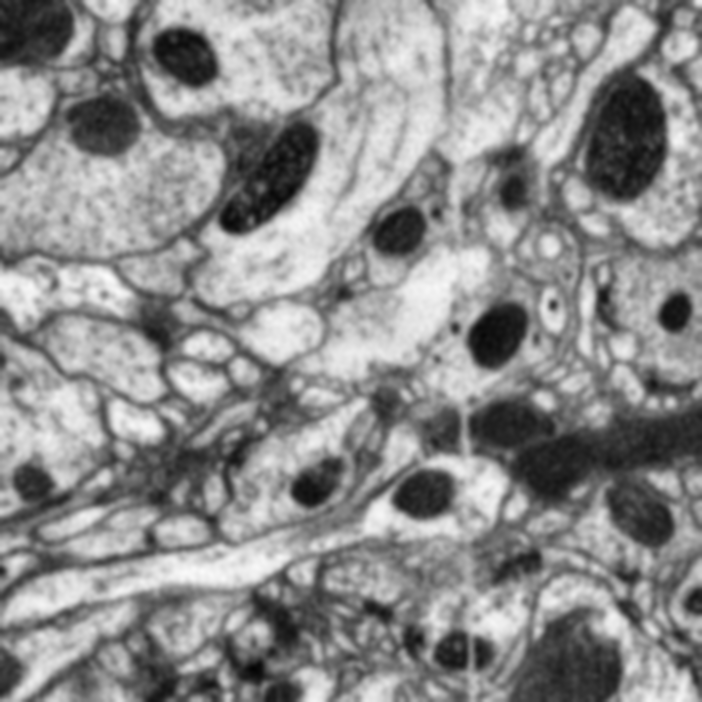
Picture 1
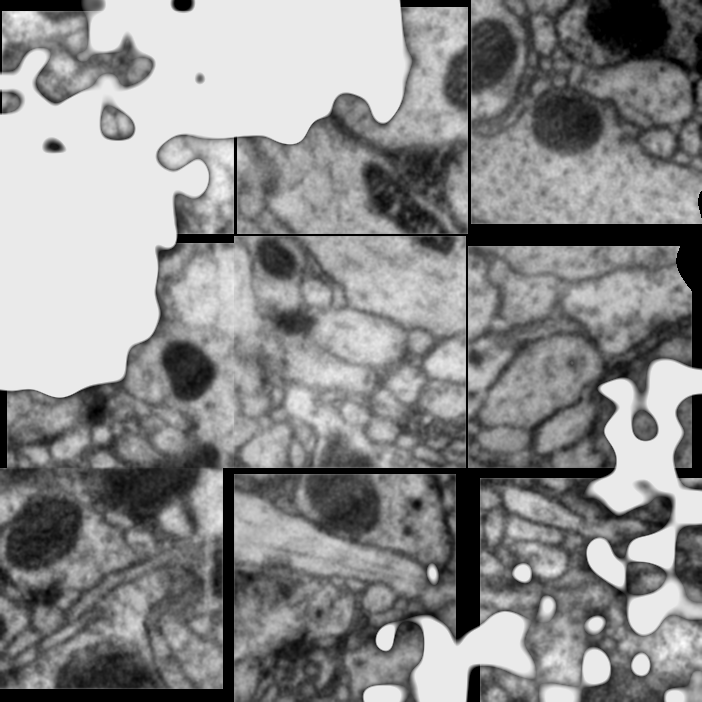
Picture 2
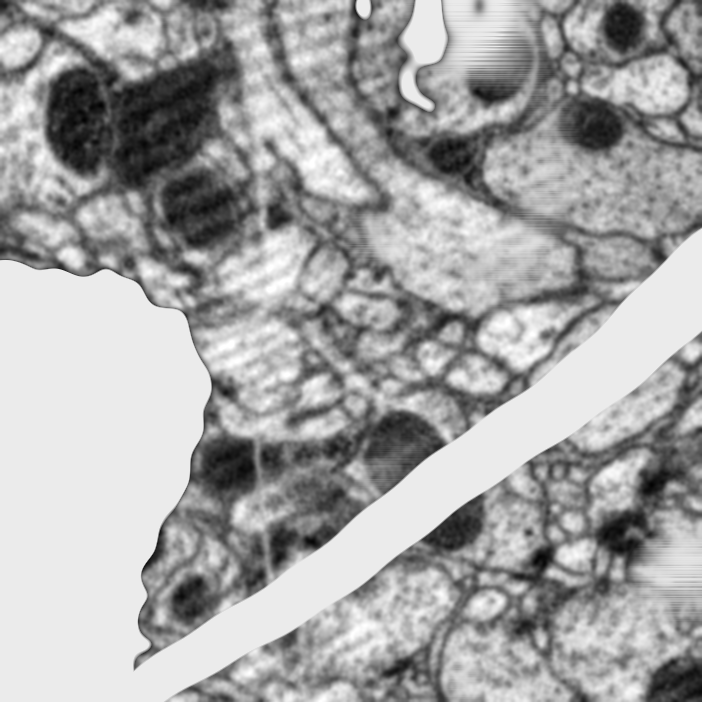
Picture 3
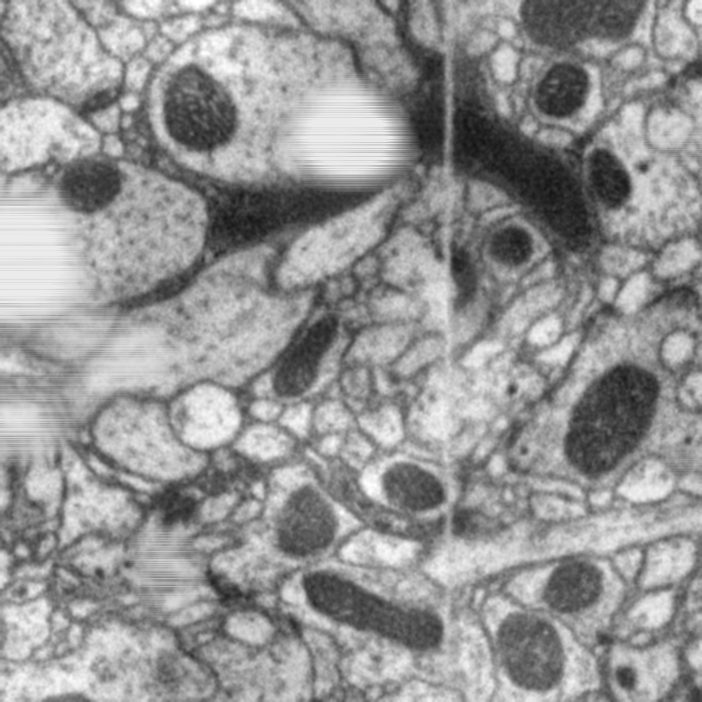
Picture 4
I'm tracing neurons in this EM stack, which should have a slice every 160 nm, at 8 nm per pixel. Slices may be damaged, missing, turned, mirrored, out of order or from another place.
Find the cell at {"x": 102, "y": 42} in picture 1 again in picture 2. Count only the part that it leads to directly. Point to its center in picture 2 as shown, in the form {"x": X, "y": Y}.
{"x": 544, "y": 32}

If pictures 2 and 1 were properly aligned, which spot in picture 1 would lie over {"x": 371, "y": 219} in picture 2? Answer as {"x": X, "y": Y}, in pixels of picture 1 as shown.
{"x": 300, "y": 195}

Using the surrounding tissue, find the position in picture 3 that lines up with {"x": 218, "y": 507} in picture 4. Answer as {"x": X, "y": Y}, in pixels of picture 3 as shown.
{"x": 537, "y": 484}

